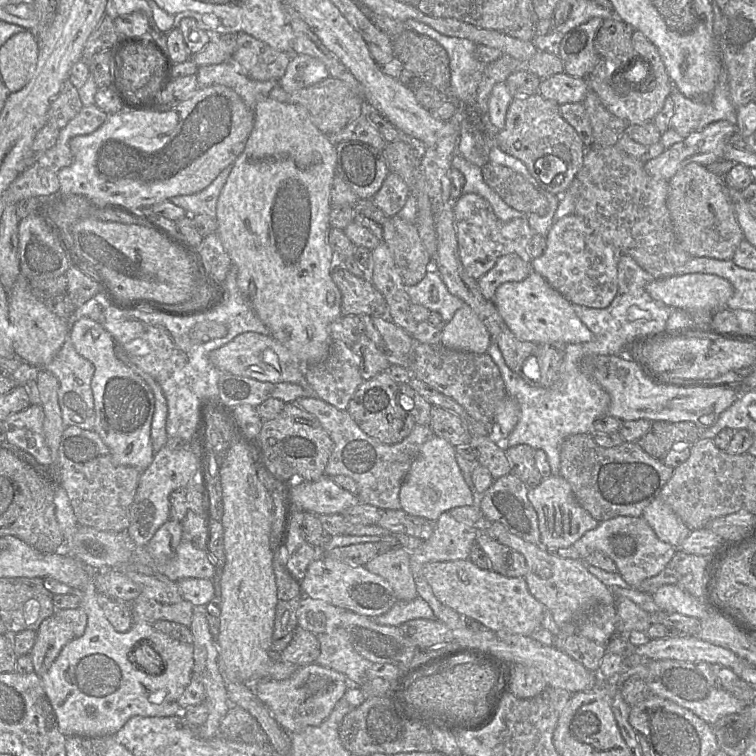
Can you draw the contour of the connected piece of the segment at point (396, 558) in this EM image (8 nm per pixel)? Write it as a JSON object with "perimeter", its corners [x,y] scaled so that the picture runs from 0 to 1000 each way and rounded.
{"perimeter":[[[520,722],[508,733],[491,739],[483,750],[515,770],[526,795],[542,795],[553,788],[542,753],[542,730],[534,724]]]}

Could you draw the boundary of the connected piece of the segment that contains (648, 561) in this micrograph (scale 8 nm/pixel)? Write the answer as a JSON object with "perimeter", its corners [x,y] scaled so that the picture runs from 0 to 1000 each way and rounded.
{"perimeter":[[[817,683],[792,690],[787,700],[776,702],[757,724],[770,741],[787,729],[804,735],[815,746],[816,758],[835,778],[843,778],[851,767],[870,761],[894,731],[894,725],[872,714],[849,684],[835,683]]]}

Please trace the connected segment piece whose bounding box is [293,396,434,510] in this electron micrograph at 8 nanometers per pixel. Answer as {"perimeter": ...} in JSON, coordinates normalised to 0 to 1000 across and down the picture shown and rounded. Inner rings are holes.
{"perimeter":[[[418,524],[399,525],[388,533],[415,549],[440,585],[429,631],[456,628],[466,632],[474,642],[476,665],[489,667],[507,675],[530,673],[529,644],[556,593],[574,577],[569,563],[550,561],[533,583],[512,589],[481,573],[459,542],[448,542]]]}

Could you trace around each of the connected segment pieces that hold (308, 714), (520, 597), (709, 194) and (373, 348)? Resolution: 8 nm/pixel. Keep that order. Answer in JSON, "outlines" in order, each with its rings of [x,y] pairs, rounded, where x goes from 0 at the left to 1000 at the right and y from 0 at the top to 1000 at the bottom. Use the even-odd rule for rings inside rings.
{"outlines":[[[[418,877],[394,882],[388,893],[377,899],[347,898],[333,903],[337,919],[356,938],[366,956],[382,970],[394,968],[407,960],[423,959],[438,944],[462,907],[462,901],[455,892]]],[[[620,738],[566,743],[558,755],[574,787],[586,799],[649,833],[702,841],[716,829],[720,800],[700,783],[693,763],[669,763],[649,751],[636,753]]],[[[909,217],[884,239],[882,275],[897,321],[914,340],[968,344],[984,311],[956,234],[927,217]]],[[[479,442],[464,462],[476,475],[476,496],[480,504],[513,489],[516,480],[511,470],[485,443]]]]}

